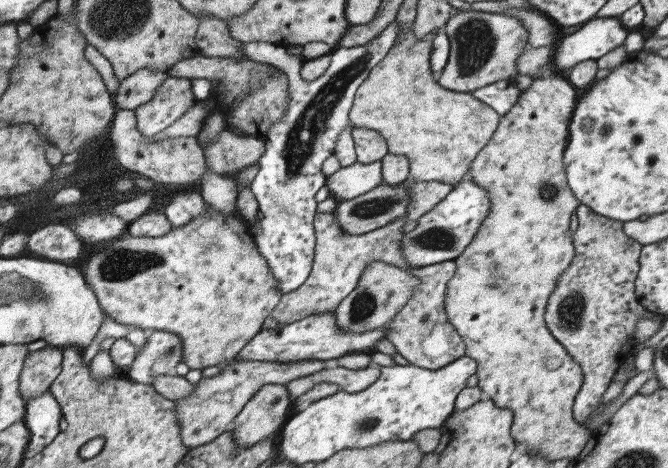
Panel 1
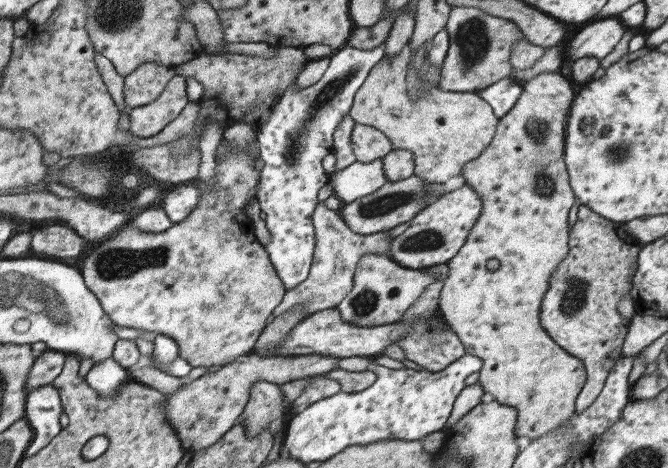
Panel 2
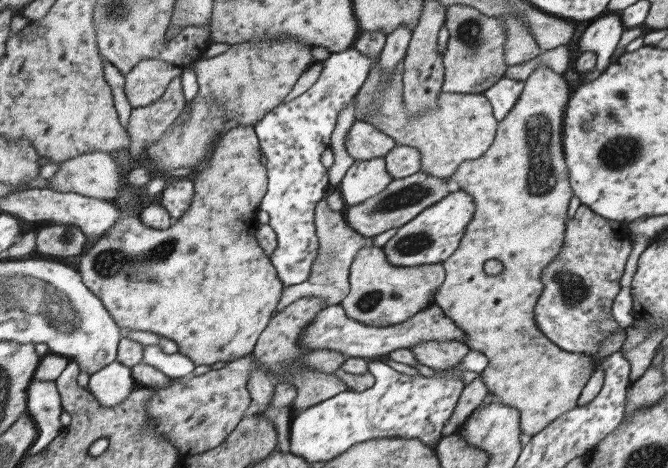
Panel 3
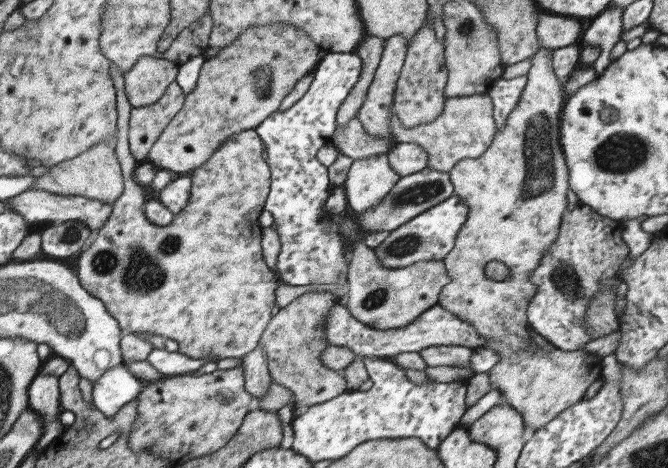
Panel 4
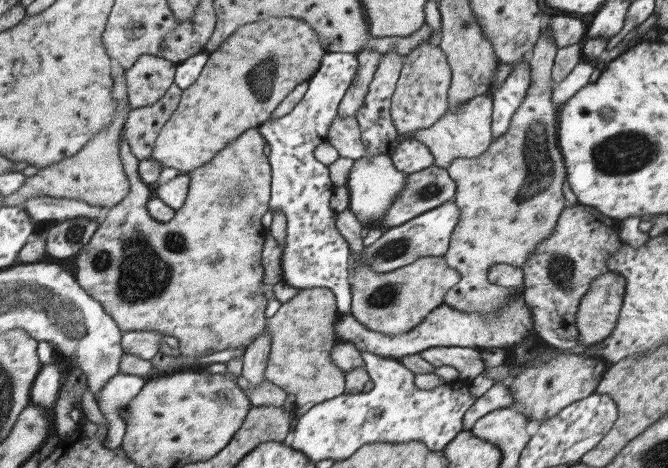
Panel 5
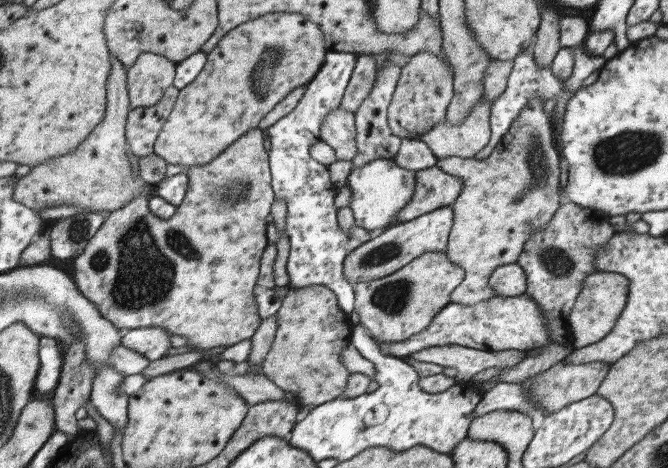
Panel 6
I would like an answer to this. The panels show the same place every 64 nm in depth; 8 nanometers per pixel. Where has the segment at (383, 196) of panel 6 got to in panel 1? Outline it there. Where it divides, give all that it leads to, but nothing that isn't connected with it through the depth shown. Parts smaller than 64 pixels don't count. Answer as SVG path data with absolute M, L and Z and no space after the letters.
M351 164L347 168L339 168L335 174L327 176L327 188L335 200L353 200L355 196L363 196L377 188L383 182L381 164Z

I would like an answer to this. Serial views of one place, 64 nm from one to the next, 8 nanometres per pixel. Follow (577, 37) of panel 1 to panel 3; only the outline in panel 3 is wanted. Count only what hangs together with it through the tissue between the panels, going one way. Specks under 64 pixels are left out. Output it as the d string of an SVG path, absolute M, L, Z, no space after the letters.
M613 12L613 14L603 14L599 16L597 20L591 20L593 24L589 24L579 40L577 40L577 50L579 52L595 52L597 56L597 64L595 64L595 70L605 70L611 62L611 54L625 30L625 26L621 24L621 18L619 18L619 12Z

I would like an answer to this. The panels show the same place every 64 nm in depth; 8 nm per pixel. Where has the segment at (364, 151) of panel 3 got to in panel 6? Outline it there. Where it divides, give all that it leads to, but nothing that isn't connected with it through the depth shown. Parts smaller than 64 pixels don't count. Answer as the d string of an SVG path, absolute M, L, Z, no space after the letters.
M341 106L335 108L321 124L321 142L335 150L337 162L351 162L355 158L359 152L355 136L355 114L343 110Z

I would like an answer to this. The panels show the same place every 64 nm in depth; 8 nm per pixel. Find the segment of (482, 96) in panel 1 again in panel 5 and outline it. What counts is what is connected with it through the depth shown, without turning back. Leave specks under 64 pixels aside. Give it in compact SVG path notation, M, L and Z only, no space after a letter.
M523 58L515 64L515 68L509 72L503 84L489 94L493 98L493 114L491 114L493 140L501 138L507 132L511 116L515 114L519 104L523 104L529 84L531 84L531 68L527 64L527 58Z

